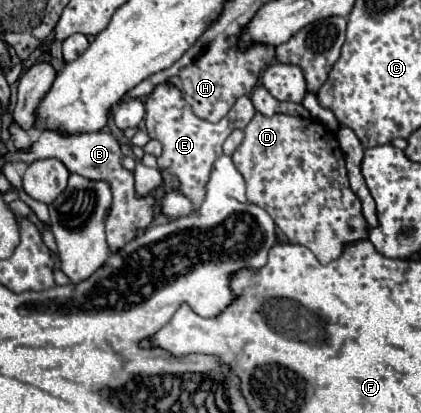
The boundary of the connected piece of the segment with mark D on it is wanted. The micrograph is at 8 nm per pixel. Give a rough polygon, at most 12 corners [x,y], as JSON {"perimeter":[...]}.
{"perimeter":[[256,113],[232,161],[320,263],[368,237],[336,135]]}

